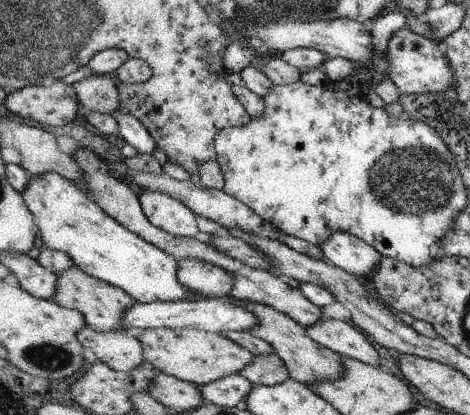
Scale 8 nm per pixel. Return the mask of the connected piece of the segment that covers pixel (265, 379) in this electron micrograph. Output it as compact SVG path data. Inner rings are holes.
M275 353L257 354L251 364L239 370L239 374L248 378L254 387L276 385L290 378L285 363Z

